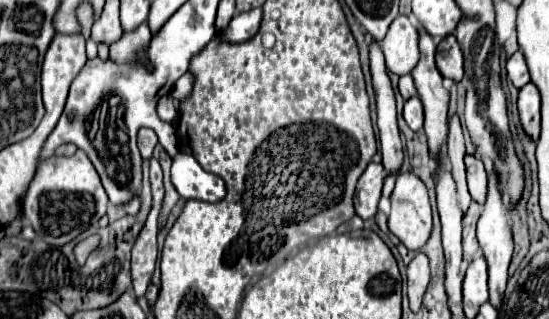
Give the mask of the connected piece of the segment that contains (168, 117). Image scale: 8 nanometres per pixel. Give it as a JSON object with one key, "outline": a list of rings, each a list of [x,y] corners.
{"outline":[[[171,96],[161,98],[161,102],[157,104],[157,112],[159,112],[159,118],[161,118],[163,122],[167,122],[167,124],[173,124],[173,122],[175,122],[175,118],[179,116],[177,106],[175,106],[175,102],[173,102],[173,98],[171,98]]]}

